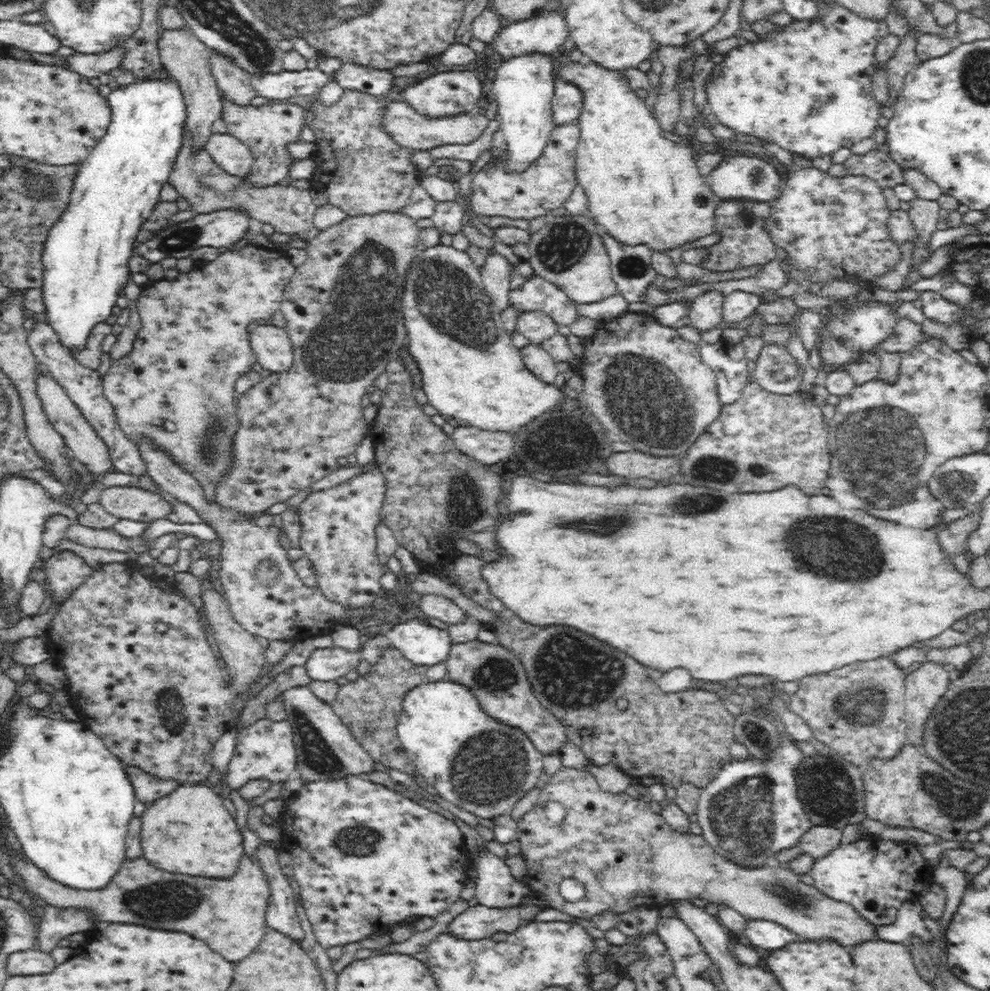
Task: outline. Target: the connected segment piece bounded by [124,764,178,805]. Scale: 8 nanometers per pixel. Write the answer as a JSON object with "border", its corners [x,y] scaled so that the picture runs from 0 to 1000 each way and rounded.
{"border":[[[125,771],[125,778],[127,778],[127,782],[129,782],[129,786],[133,790],[139,809],[147,812],[180,795],[178,789],[174,789],[174,787],[172,789],[170,787],[164,789],[164,786],[158,787],[158,784],[145,779],[141,774]]]}

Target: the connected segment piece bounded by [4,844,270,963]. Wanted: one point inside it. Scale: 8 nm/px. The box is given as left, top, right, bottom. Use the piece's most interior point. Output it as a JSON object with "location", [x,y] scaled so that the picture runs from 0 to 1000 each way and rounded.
{"location":[141,902]}

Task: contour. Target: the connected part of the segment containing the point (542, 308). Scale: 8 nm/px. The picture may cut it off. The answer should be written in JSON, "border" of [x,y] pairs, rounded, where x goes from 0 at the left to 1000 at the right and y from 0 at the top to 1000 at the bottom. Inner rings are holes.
{"border":[[[539,277],[531,281],[531,285],[525,291],[513,295],[515,308],[523,315],[547,315],[565,328],[575,329],[585,320],[582,316],[580,304],[551,281]]]}

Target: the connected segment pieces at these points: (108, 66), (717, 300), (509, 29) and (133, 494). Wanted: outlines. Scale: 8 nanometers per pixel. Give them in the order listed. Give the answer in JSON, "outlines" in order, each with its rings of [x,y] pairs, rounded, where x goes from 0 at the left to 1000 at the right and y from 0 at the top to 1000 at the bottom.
{"outlines":[[[[126,46],[111,48],[105,53],[83,54],[75,53],[69,58],[63,59],[68,63],[67,69],[80,73],[87,79],[99,79],[101,75],[107,75],[114,69],[121,69],[122,61],[127,57]]],[[[715,294],[703,300],[696,315],[699,331],[705,335],[721,333],[730,322],[730,302],[725,294]]],[[[554,11],[530,21],[509,24],[497,40],[495,50],[514,60],[537,53],[557,55],[568,44],[575,44],[570,12]]],[[[114,490],[103,493],[99,507],[115,521],[151,528],[168,524],[176,515],[170,505],[158,496],[138,491]]]]}

